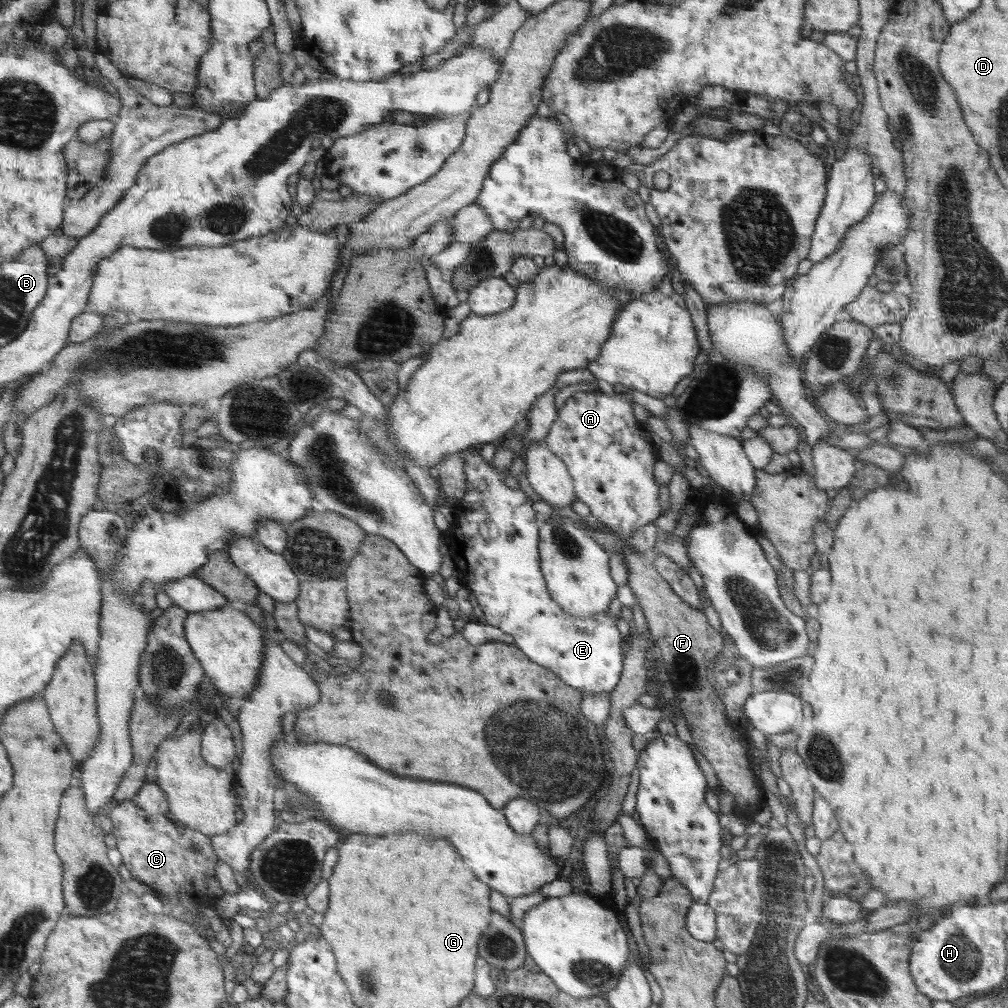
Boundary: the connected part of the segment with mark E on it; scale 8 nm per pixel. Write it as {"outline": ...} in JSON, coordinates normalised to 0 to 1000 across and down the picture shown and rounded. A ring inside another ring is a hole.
{"outline":[[[466,445],[458,448],[462,486],[456,498],[449,501],[453,509],[452,518],[446,521],[442,532],[445,554],[451,558],[454,566],[454,579],[464,582],[473,592],[481,611],[481,617],[506,629],[510,641],[521,647],[525,654],[536,661],[545,662],[555,669],[563,681],[576,685],[579,688],[606,687],[611,683],[617,665],[617,645],[615,627],[607,608],[596,611],[576,612],[563,609],[545,589],[536,554],[536,520],[533,508],[529,506],[529,497],[519,487],[508,485],[500,479],[501,468],[495,468],[489,459],[483,458],[476,446]],[[476,520],[492,522],[492,534],[480,534],[476,529]]]}

